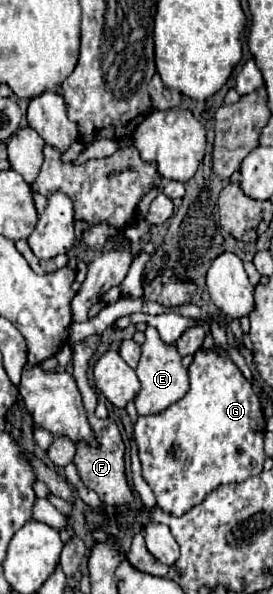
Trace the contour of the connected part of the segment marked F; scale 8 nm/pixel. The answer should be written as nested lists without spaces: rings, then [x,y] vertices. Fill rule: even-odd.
[[[95,419],[95,423],[91,423],[91,425],[93,425],[93,439],[97,441],[97,447],[89,447],[89,443],[79,443],[73,463],[79,471],[83,485],[93,489],[103,503],[123,507],[133,501],[133,495],[131,495],[131,489],[125,479],[125,467],[123,467],[125,445],[123,445],[121,433],[113,419]],[[95,429],[101,429],[101,433]]]

